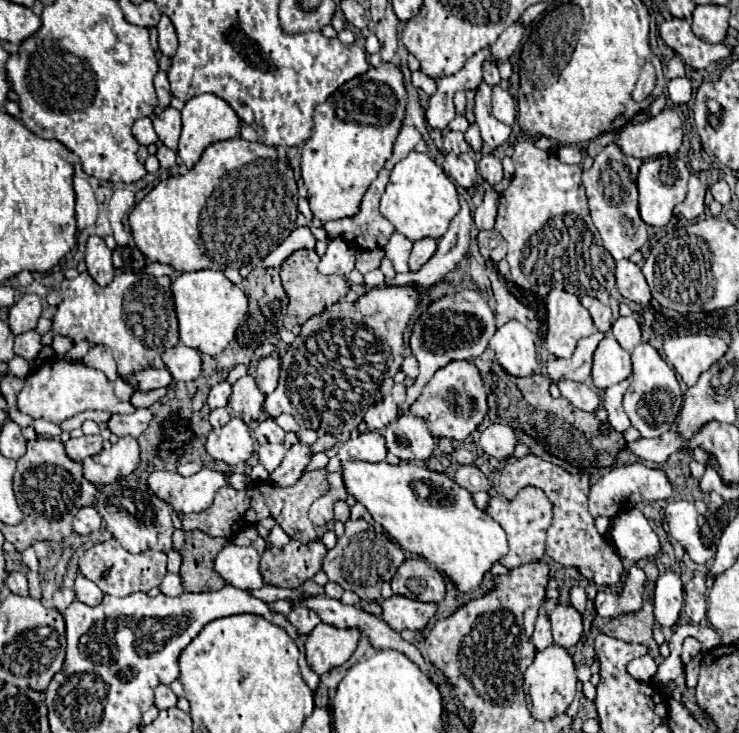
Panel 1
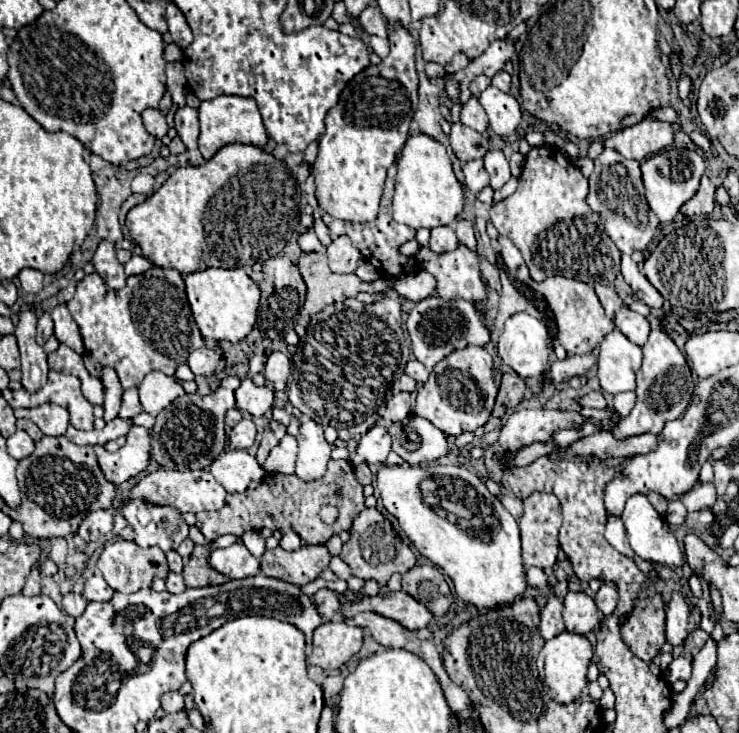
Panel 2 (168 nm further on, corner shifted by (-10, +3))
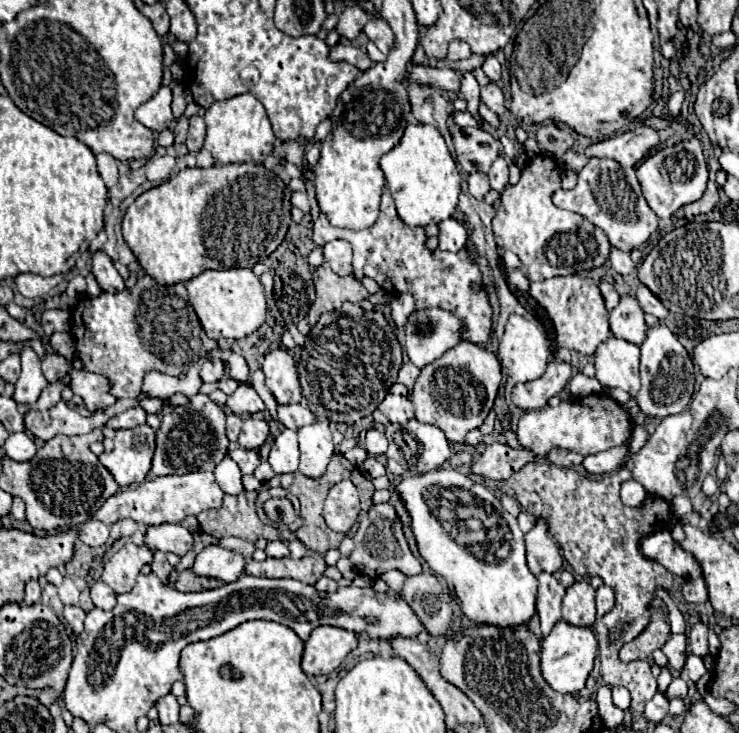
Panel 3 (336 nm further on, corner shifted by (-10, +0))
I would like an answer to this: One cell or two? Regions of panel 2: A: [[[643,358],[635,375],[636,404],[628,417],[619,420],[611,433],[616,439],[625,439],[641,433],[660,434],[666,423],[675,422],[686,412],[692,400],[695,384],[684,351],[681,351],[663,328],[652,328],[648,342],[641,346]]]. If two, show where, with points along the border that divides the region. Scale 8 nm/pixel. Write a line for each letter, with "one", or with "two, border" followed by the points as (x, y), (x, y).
A: one

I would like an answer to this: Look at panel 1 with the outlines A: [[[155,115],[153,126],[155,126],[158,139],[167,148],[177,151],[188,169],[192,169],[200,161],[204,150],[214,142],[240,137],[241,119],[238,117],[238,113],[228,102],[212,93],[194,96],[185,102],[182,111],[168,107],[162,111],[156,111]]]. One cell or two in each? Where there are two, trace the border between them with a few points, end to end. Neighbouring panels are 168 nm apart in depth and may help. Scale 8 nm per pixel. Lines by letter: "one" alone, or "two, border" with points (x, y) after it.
A: two, border (181, 111), (181, 127), (177, 150)

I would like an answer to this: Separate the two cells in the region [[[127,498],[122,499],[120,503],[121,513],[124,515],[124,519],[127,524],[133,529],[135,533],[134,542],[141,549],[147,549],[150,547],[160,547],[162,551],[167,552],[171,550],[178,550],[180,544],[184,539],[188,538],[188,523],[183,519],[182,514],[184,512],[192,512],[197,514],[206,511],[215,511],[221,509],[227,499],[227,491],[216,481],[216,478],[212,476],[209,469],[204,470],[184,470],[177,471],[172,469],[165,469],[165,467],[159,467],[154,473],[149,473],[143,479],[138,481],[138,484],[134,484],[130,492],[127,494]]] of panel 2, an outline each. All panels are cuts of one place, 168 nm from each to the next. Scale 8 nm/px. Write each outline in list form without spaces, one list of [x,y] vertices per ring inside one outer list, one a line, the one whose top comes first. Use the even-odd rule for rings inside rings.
[[[159,467],[154,473],[149,473],[134,484],[127,498],[139,498],[156,505],[171,505],[177,507],[181,513],[192,512],[197,514],[206,511],[221,509],[227,499],[227,491],[216,481],[209,469],[177,471]]]
[[[125,498],[121,502],[124,502],[124,504],[120,503],[119,505],[122,509],[121,513],[136,535],[133,541],[141,549],[156,546],[164,552],[178,550],[182,541],[188,538],[188,523],[183,519],[183,513],[178,511],[177,507],[156,505],[139,498]]]

